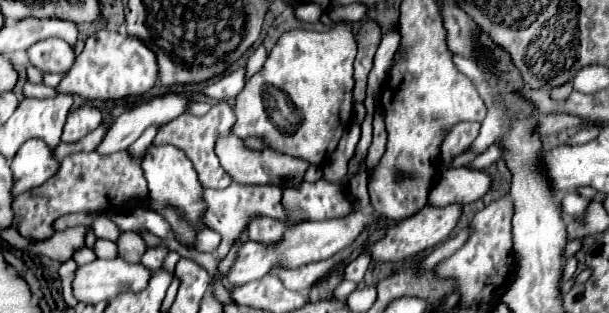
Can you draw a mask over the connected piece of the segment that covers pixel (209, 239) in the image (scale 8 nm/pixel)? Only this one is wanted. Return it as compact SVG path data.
M201 228L199 234L197 234L197 244L194 249L200 252L212 253L217 249L220 242L220 234L208 228Z

